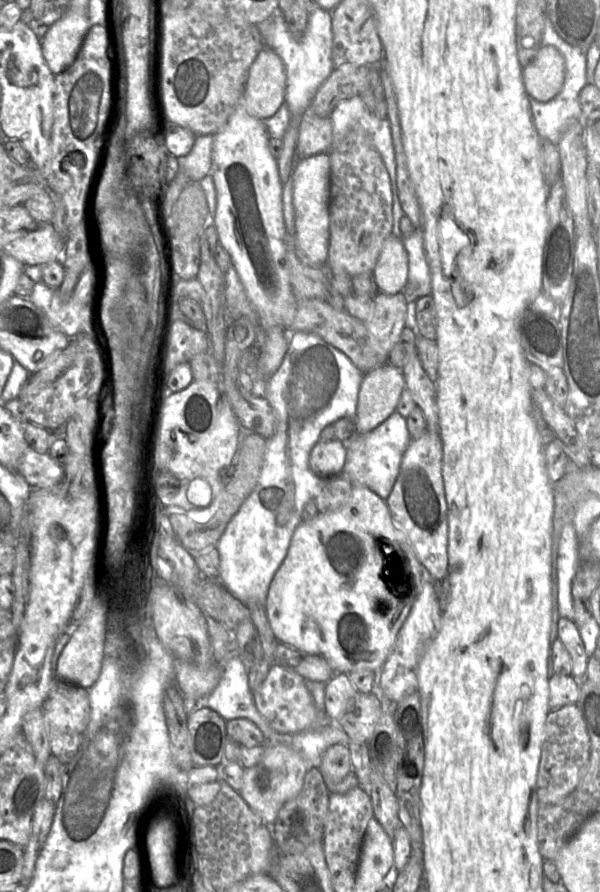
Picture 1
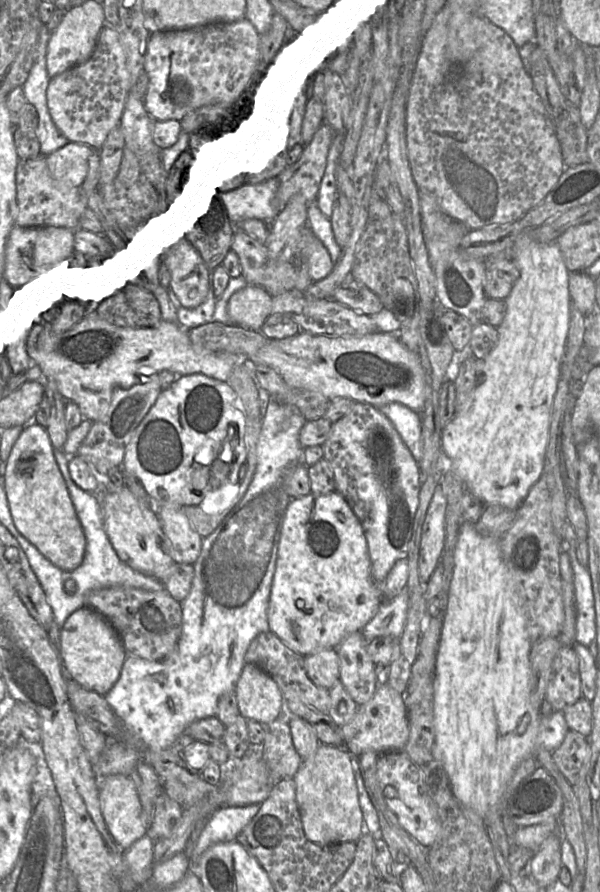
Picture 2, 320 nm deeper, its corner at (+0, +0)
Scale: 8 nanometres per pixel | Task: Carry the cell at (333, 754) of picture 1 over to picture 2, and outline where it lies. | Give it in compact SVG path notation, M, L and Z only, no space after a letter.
M320 743L316 751L303 760L293 777L296 801L306 837L320 846L356 842L368 827L364 824L354 775L356 757L343 747Z

